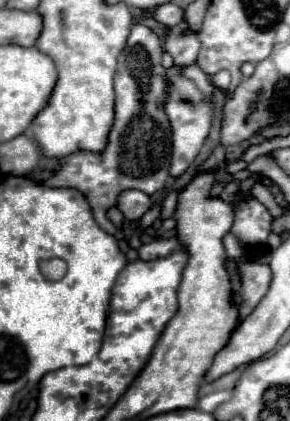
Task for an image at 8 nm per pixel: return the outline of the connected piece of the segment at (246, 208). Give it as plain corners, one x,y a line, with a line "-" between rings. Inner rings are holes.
247,197
235,207
235,223
231,233
243,247
263,245
271,233
271,223
273,217
267,207
261,205
255,197

